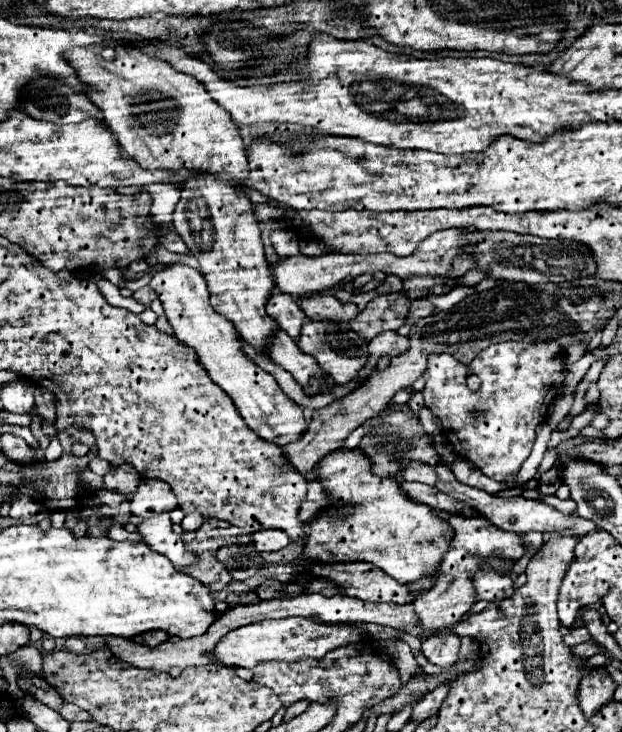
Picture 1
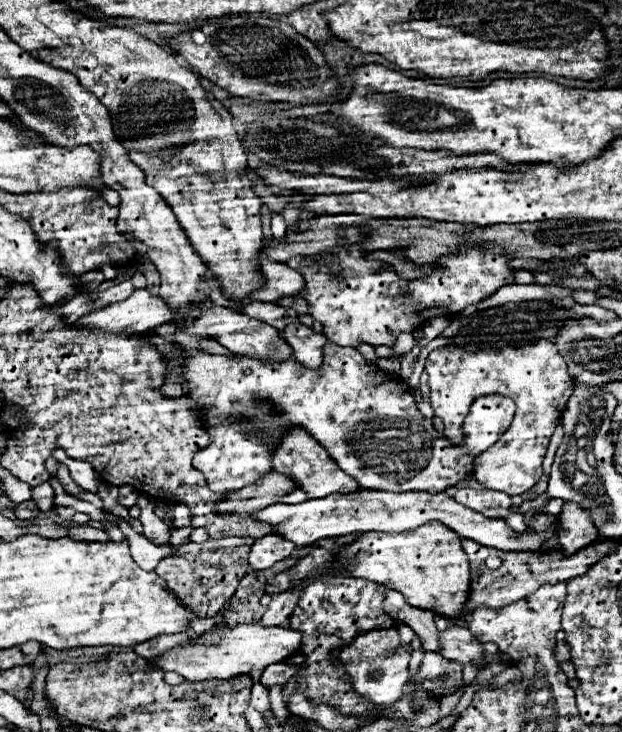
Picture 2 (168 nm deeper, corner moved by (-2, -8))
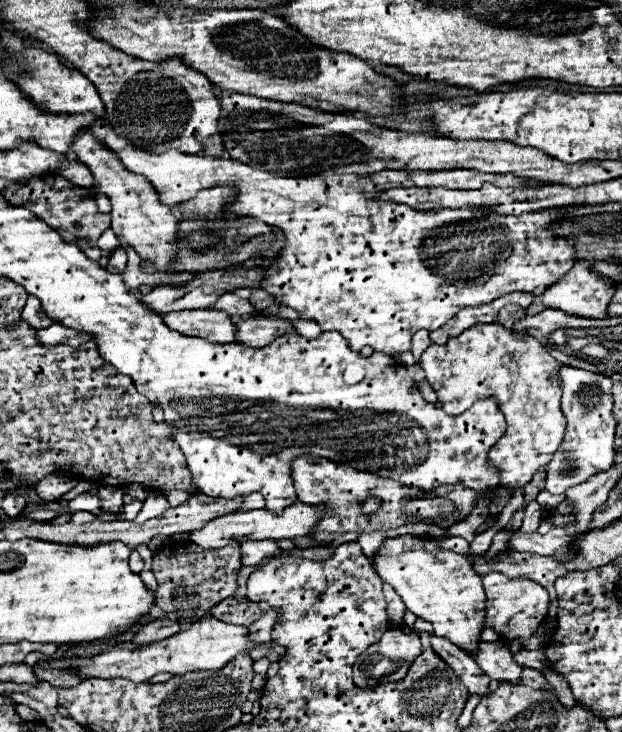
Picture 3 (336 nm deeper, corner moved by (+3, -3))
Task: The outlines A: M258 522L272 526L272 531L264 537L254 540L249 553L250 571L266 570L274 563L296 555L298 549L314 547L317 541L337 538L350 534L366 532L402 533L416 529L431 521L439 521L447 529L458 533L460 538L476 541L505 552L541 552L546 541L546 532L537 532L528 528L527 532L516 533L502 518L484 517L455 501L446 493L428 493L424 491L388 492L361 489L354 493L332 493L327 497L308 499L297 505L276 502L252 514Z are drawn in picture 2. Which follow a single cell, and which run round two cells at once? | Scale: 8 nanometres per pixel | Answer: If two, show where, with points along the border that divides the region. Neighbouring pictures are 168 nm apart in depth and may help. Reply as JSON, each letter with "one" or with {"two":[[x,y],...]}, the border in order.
{"A":{"two":[[270,532],[278,533],[287,538],[298,548]]}}

